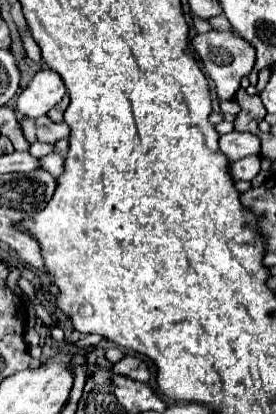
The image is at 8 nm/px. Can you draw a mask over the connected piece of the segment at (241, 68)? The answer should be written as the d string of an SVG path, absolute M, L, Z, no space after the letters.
M217 30L207 32L207 34L197 34L191 44L193 44L193 50L201 58L205 74L213 78L219 98L231 100L235 94L235 80L241 80L243 76L247 76L255 66L255 48L233 32L217 32Z

